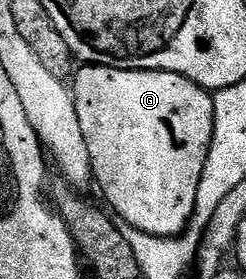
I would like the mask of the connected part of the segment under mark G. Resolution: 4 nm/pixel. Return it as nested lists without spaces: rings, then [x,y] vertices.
[[[90,64],[82,67],[83,71],[76,73],[73,78],[73,97],[77,120],[81,120],[81,132],[85,136],[85,144],[89,144],[89,160],[91,161],[91,176],[94,185],[99,186],[103,198],[120,214],[126,225],[142,234],[152,234],[160,240],[175,240],[179,233],[186,228],[195,218],[195,205],[197,192],[201,184],[201,176],[205,172],[205,160],[209,156],[209,148],[213,140],[215,127],[215,100],[214,97],[196,82],[191,82],[185,76],[165,72],[164,70],[118,70],[108,66],[93,66]]]

